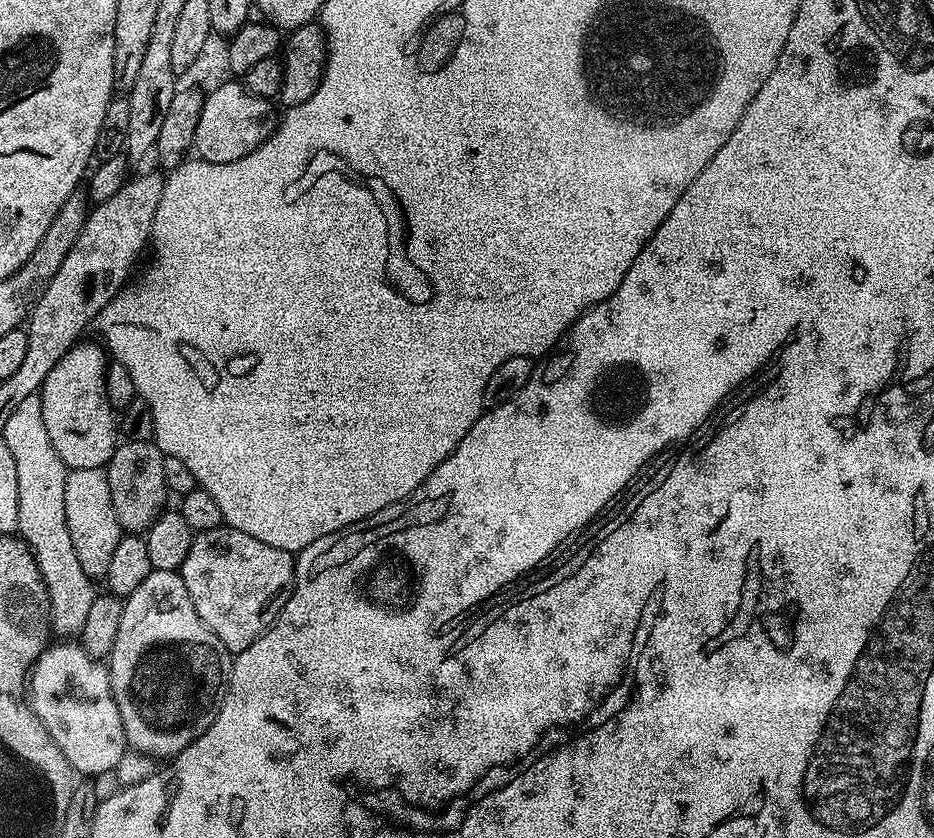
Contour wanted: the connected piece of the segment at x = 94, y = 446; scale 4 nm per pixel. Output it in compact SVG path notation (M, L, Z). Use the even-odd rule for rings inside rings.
M77 342L69 348L68 353L56 363L54 370L46 374L44 385L40 387L38 393L42 406L42 422L46 422L46 434L50 434L50 442L58 458L62 458L65 468L69 470L104 468L118 443L118 420L115 415L112 417L113 401L106 394L104 377L108 373L109 357L99 343L96 343L97 345L84 343Z

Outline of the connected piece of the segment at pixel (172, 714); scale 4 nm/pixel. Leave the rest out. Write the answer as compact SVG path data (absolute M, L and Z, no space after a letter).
M158 570L148 575L124 600L122 622L118 622L118 634L114 638L114 646L106 657L110 682L112 683L112 697L118 706L118 714L122 714L122 726L127 747L155 758L162 758L162 756L173 758L186 746L190 746L190 742L197 740L214 722L220 704L224 700L226 681L232 671L232 662L233 657L228 648L222 646L222 642L213 634L210 626L206 626L206 622L202 622L202 618L198 618L198 614L194 610L194 602L190 602L190 590L186 590L186 582L179 572Z

